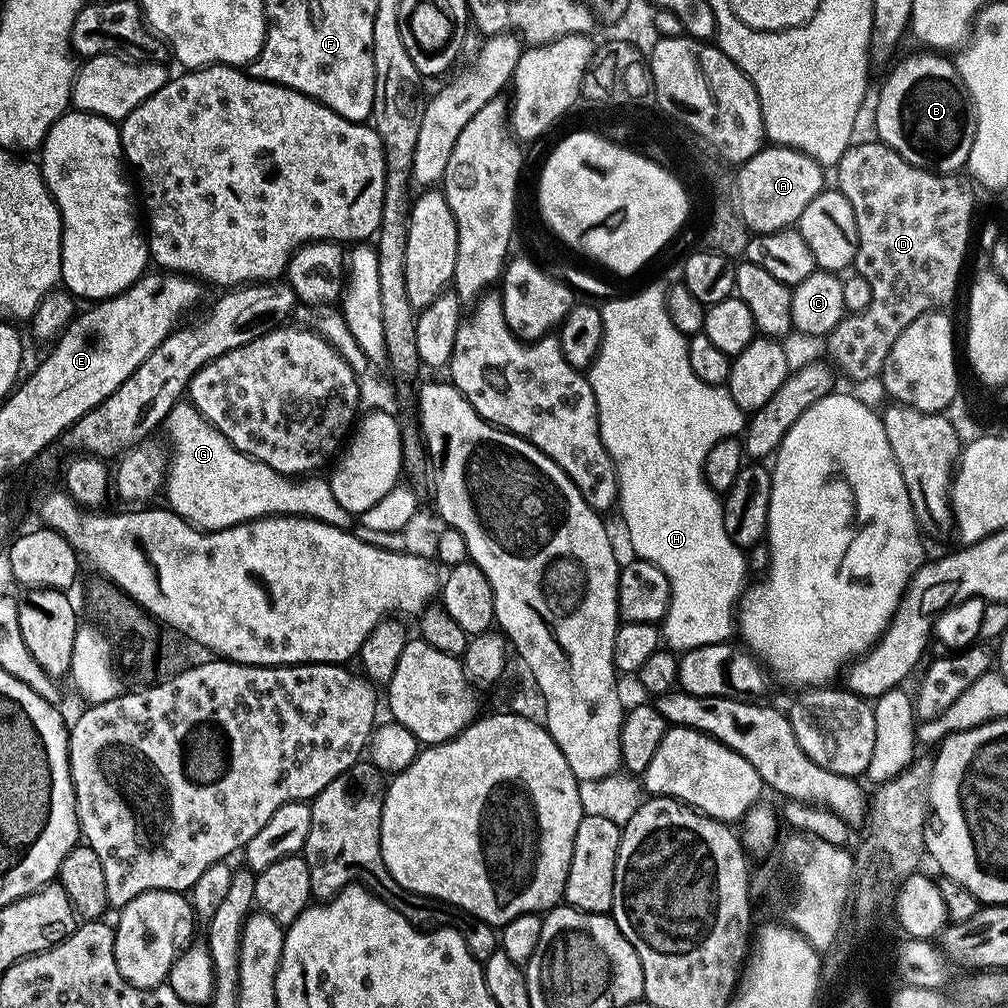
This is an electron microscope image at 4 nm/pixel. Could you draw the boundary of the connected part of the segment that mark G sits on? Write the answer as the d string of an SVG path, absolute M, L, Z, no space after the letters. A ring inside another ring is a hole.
M181 402L172 407L166 421L167 428L168 440L172 443L172 465L169 468L167 465L166 475L162 480L162 496L164 492L168 499L165 500L167 507L187 520L193 528L213 532L235 524L245 524L247 520L259 520L262 516L306 516L333 524L336 528L349 527L350 513L338 506L338 498L334 498L327 479L304 478L299 482L290 482L289 477L266 470L264 465L236 449L191 402Z

